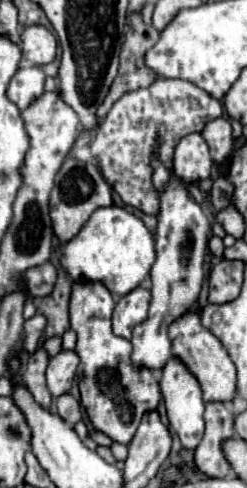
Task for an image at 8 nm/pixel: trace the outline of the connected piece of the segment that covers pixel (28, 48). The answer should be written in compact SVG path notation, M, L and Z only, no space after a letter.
M26 26L20 40L22 40L24 58L36 62L38 66L50 64L56 58L58 40L48 28L44 28L44 26Z

